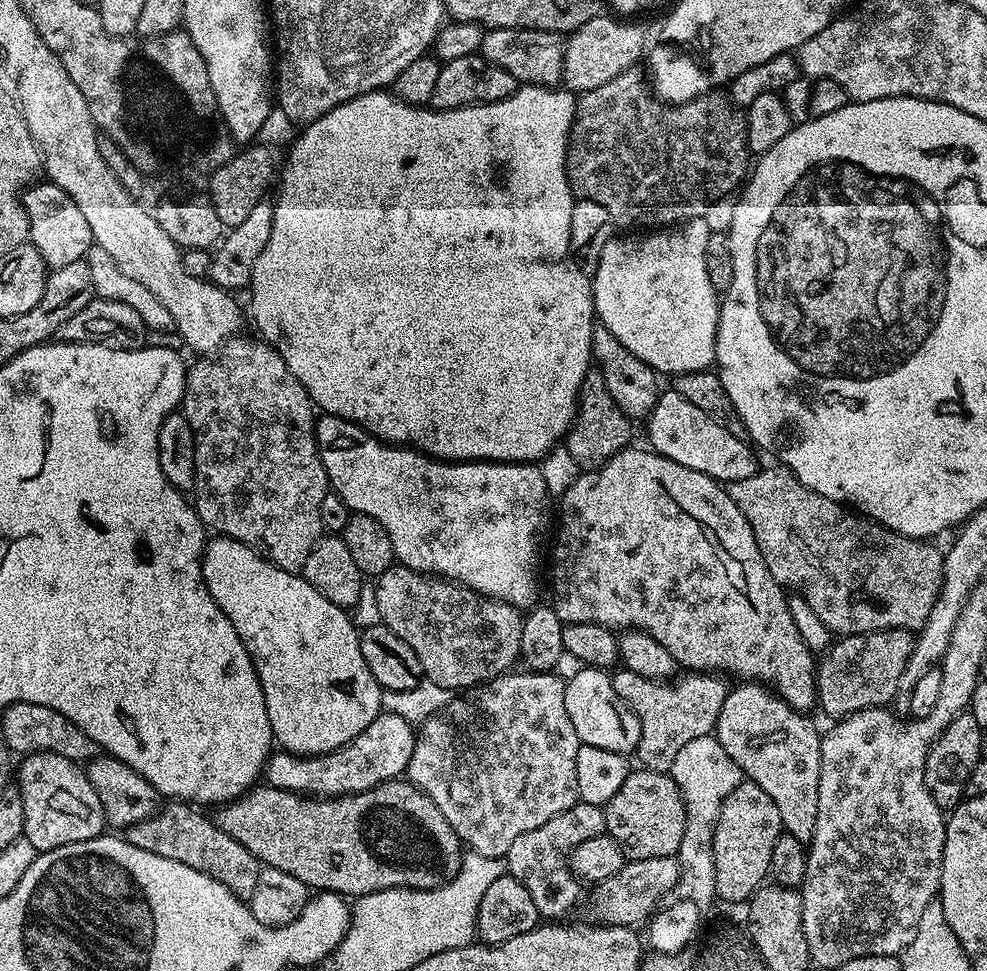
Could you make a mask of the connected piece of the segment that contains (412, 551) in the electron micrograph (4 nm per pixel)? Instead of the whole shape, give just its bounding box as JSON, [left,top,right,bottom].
[316,414,550,610]

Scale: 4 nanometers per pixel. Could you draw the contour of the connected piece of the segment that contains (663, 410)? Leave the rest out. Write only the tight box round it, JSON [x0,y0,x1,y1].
[646,390,758,485]

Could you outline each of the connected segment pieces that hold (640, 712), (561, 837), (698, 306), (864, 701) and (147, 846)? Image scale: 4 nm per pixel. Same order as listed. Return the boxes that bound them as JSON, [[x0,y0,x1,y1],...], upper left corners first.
[[611,670,729,773],[506,803,603,921],[590,218,720,378],[816,628,915,718],[126,802,261,901]]

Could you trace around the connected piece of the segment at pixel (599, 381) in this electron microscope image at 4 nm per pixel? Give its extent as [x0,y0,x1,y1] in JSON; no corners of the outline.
[566,367,633,470]

